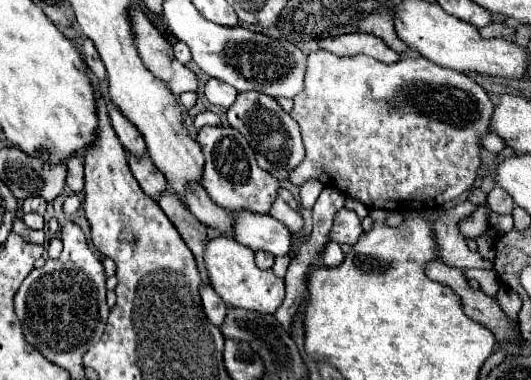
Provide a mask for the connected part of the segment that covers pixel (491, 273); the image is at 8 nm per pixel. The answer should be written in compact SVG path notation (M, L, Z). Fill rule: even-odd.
M467 269L464 272L467 280L475 279L481 285L481 289L492 298L497 298L500 280L494 269Z

